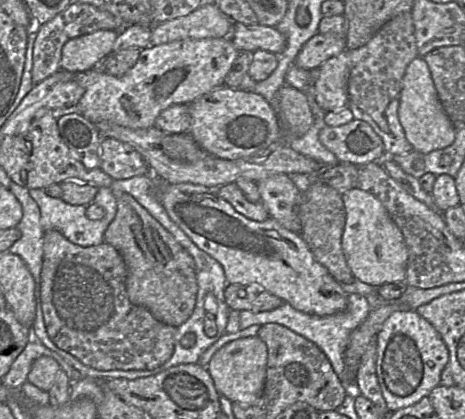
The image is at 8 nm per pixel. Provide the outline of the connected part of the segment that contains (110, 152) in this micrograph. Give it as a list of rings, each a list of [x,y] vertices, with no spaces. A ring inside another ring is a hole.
[[[111,137],[100,142],[100,165],[113,180],[152,174],[143,156],[130,144]]]

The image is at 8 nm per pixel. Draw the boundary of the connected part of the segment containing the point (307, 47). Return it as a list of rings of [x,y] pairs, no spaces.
[[[317,32],[303,45],[294,64],[306,70],[318,69],[329,58],[346,49],[345,35]]]

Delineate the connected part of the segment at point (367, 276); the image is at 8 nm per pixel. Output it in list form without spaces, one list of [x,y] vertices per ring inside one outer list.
[[[359,188],[344,192],[342,199],[346,211],[342,249],[354,277],[377,288],[384,284],[406,282],[408,250],[404,236],[381,201]]]

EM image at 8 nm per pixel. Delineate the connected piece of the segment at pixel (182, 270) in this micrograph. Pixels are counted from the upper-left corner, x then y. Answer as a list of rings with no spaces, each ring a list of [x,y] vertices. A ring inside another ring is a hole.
[[[131,195],[117,198],[117,213],[104,232],[104,243],[113,246],[126,266],[126,293],[134,305],[148,309],[158,321],[174,327],[193,312],[197,296],[195,261],[143,206]]]

